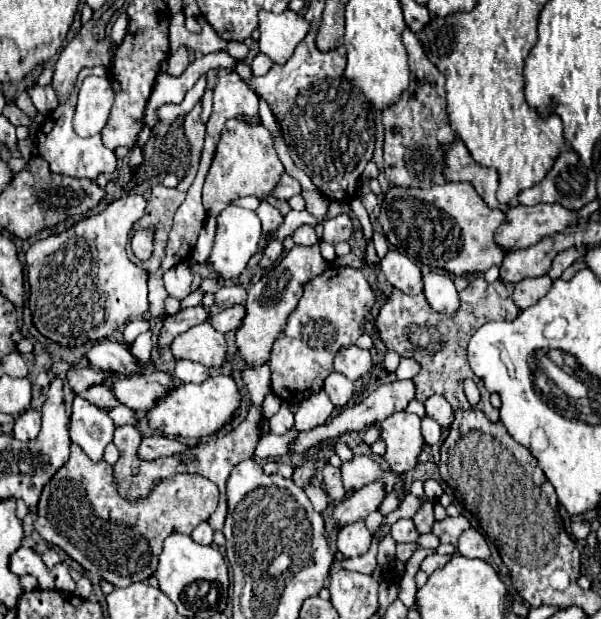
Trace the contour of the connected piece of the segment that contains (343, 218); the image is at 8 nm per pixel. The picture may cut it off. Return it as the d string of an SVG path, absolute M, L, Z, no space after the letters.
M340 213L332 219L328 219L324 223L324 233L322 233L322 239L336 245L340 241L348 241L352 235L352 219L350 219L350 213Z

